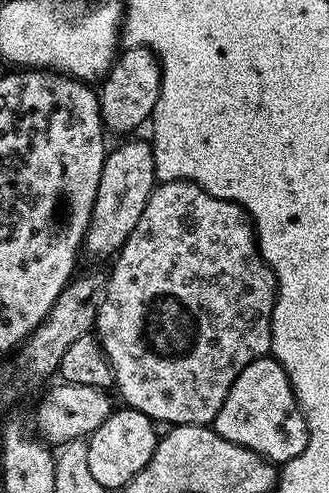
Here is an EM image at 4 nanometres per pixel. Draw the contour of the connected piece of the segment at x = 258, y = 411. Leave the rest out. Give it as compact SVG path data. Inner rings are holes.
M271 355L254 359L254 363L234 379L211 428L222 435L222 439L230 439L230 443L238 443L238 447L246 447L273 463L287 463L302 455L309 434L290 379Z

